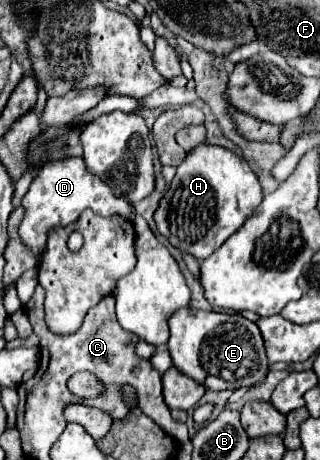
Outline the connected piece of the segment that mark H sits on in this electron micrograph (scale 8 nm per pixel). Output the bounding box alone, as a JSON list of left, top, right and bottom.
[153,144,261,260]

